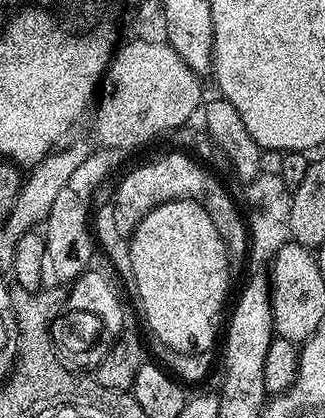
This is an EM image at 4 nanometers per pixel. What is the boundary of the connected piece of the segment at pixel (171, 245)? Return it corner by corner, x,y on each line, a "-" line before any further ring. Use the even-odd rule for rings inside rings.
176,199
170,203
159,205
155,209
151,209
151,213
147,213
147,217
143,217
143,221
139,221
139,225
133,230
129,239
129,248
131,249
131,283
137,286
137,299
141,302
141,311
145,314
145,323
153,330
153,335
165,347
170,347
170,352
179,355
196,355
198,353
212,352
213,342
218,342
219,331
217,335
217,326
222,326
223,315
221,319
221,310
225,307
225,298
229,295
229,271
231,272
231,264
229,254
225,248
223,237
219,237
219,229
215,229
215,221
211,221
209,214
203,210
199,204
190,199

